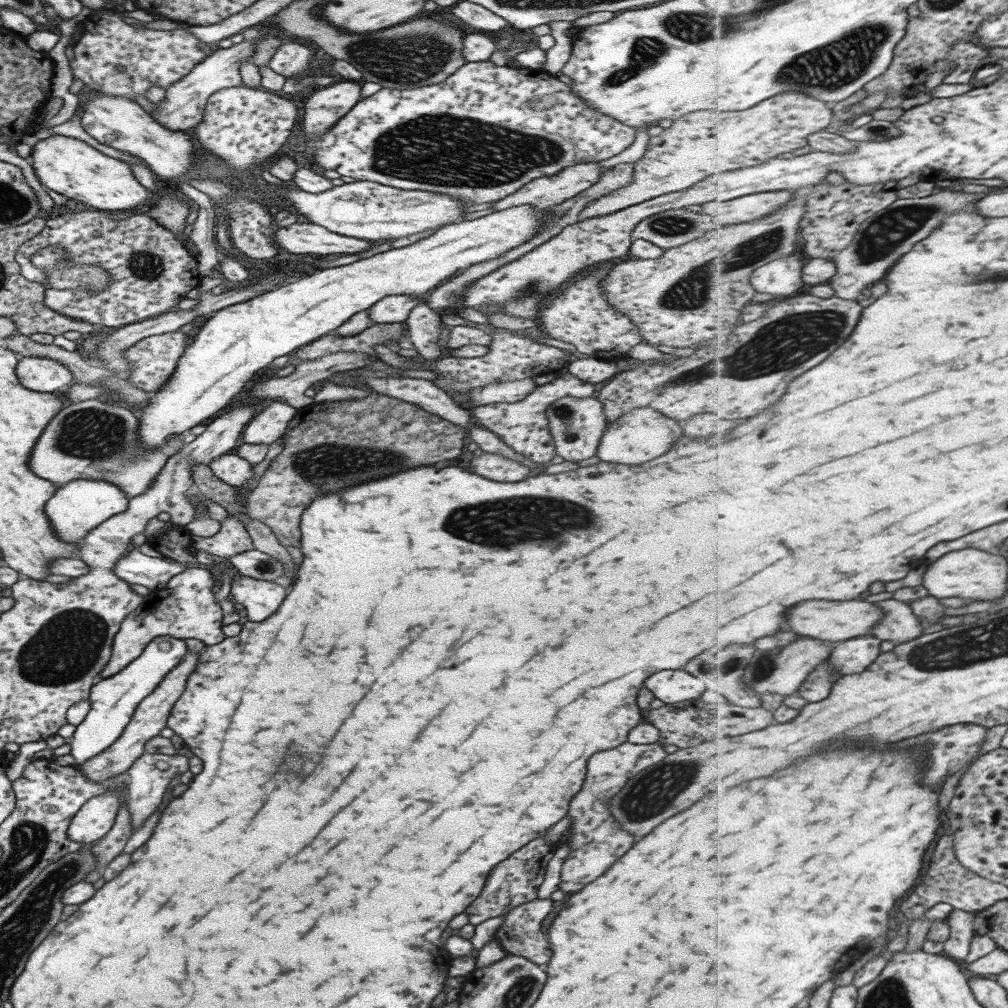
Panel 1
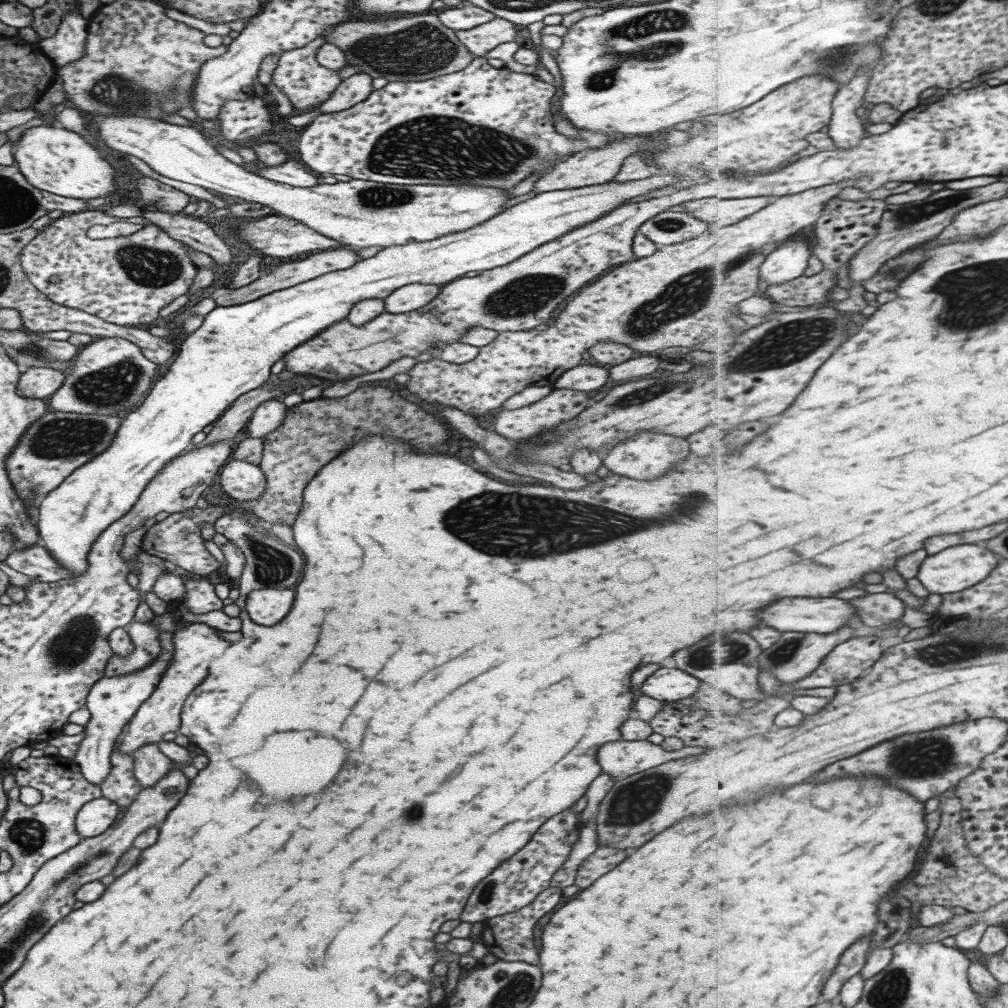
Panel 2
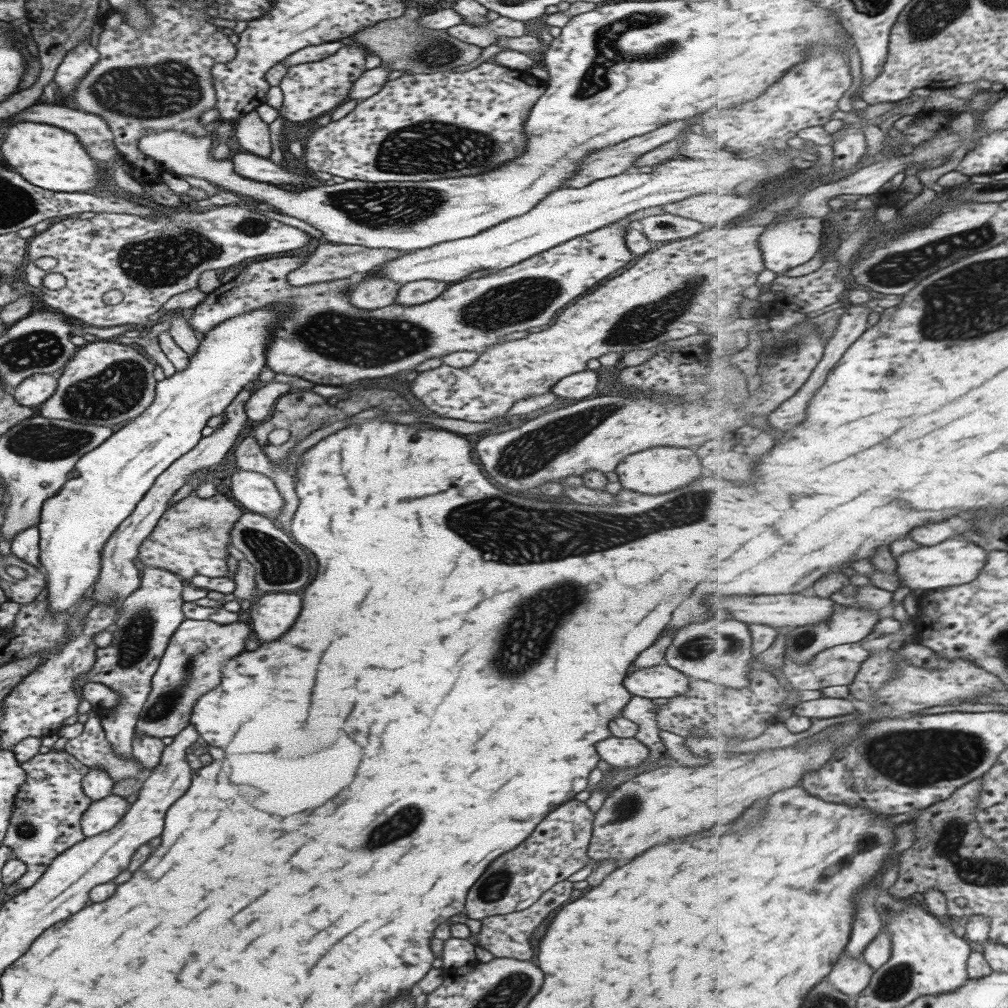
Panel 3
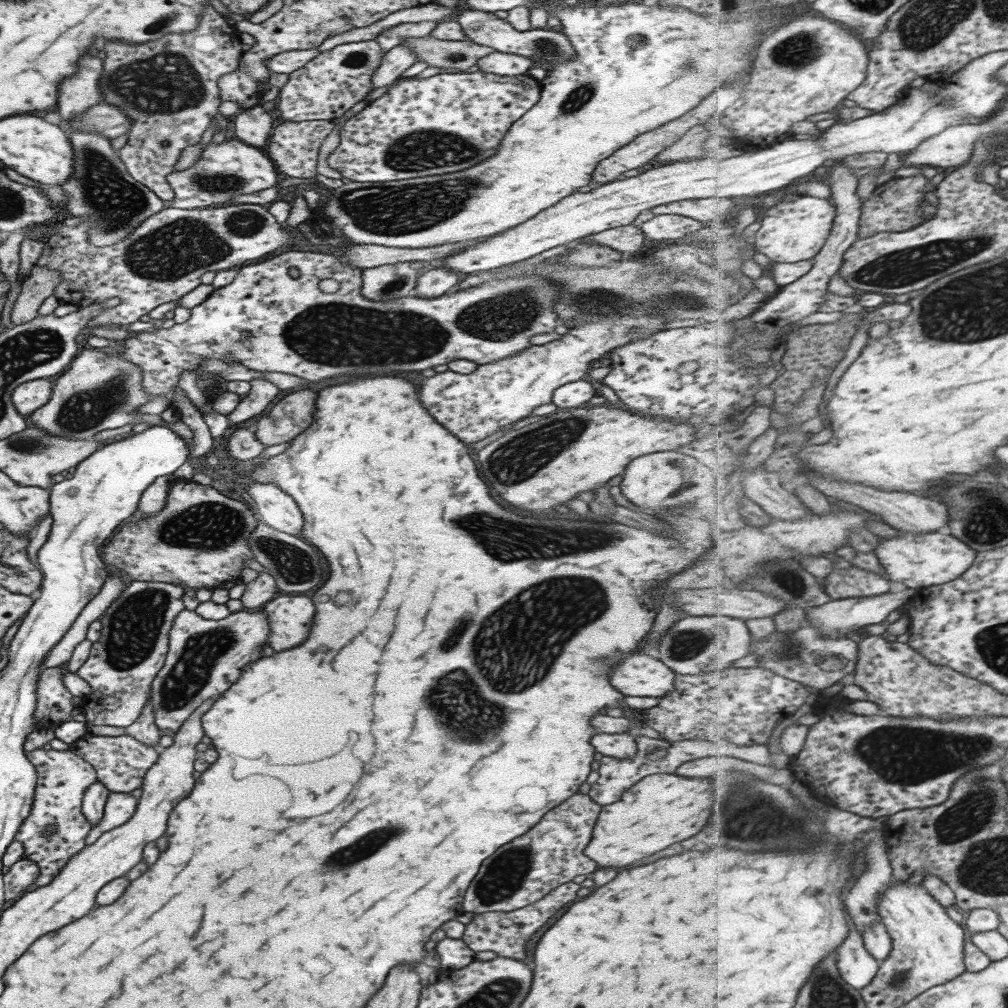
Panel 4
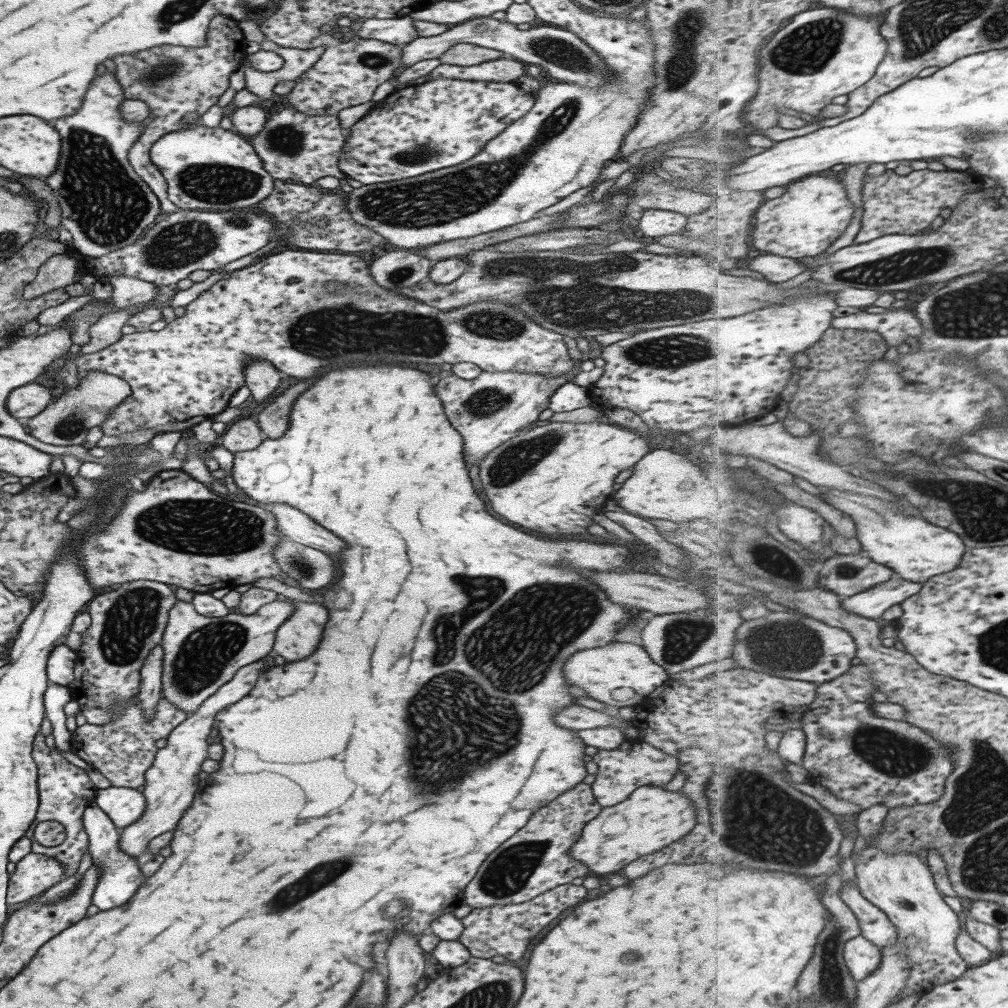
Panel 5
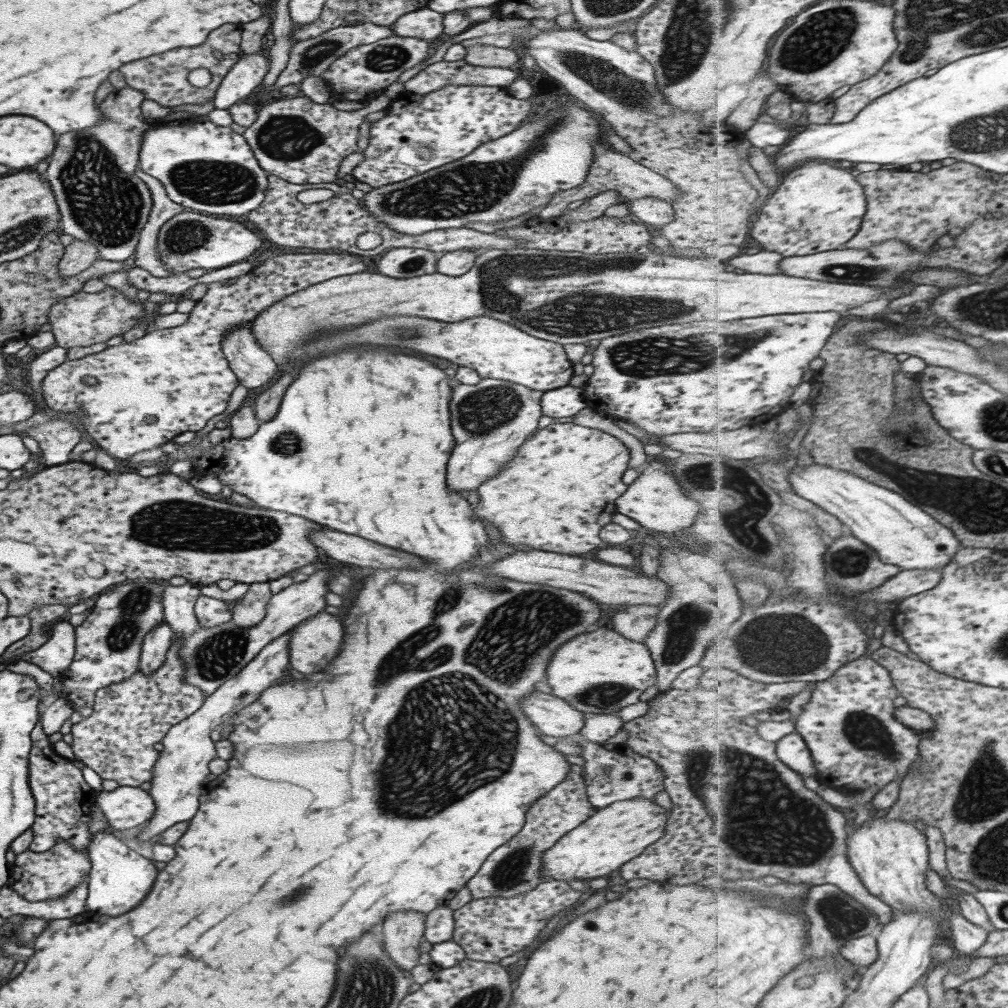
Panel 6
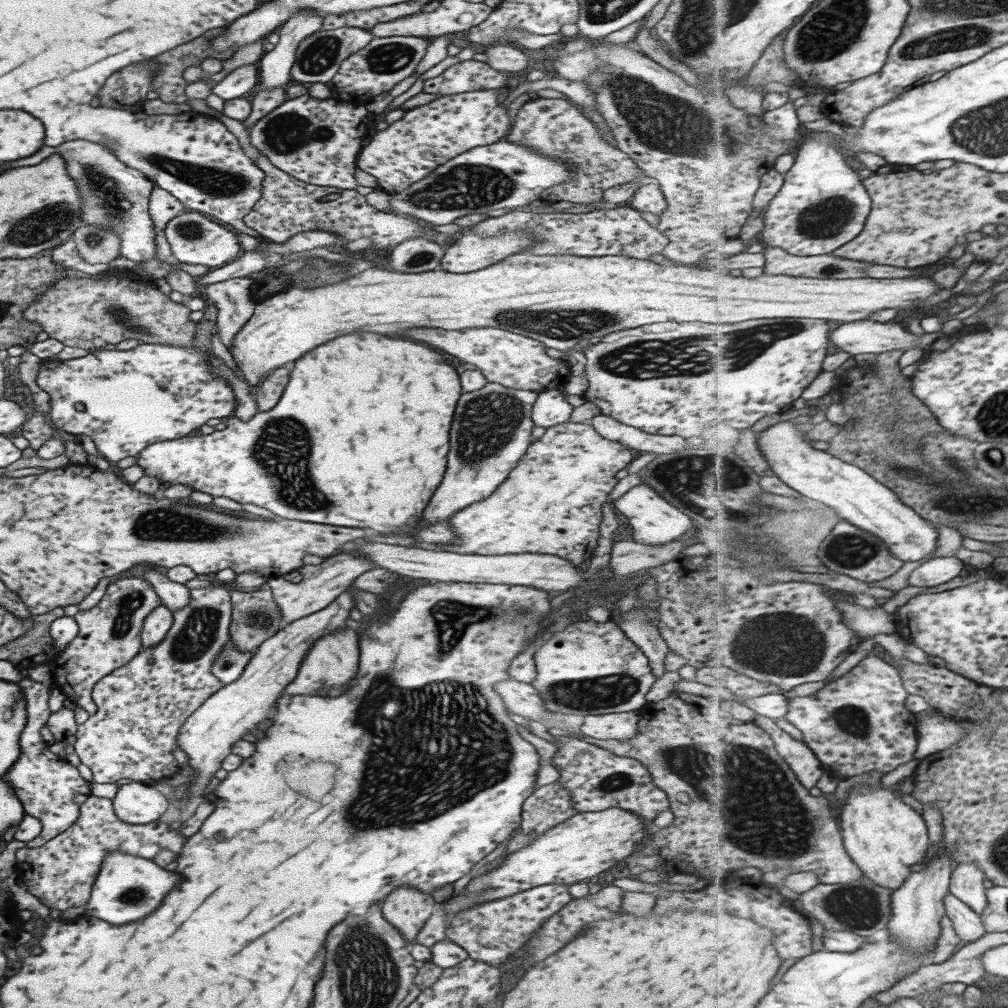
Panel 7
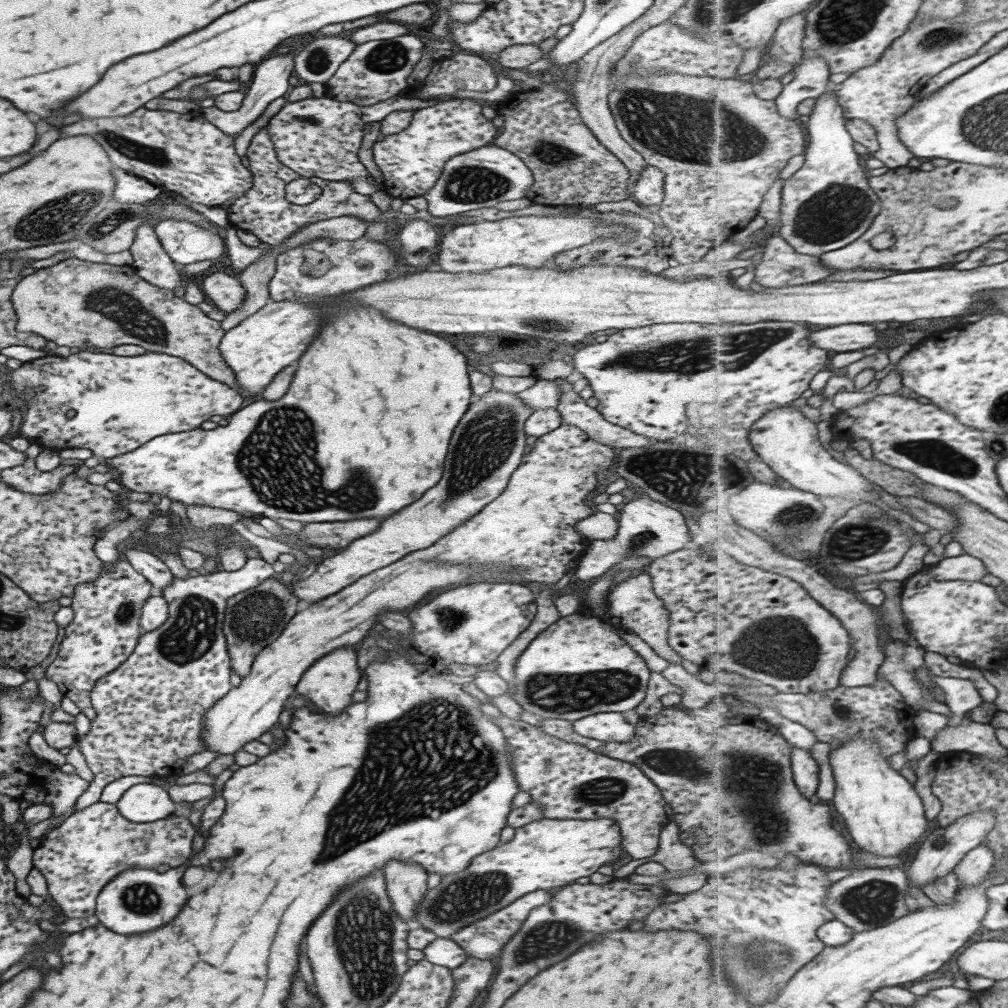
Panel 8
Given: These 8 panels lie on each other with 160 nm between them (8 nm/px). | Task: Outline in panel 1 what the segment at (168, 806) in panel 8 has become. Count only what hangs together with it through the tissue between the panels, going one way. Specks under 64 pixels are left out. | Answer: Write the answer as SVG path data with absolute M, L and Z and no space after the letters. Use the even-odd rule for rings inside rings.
M106 790L86 800L70 820L65 832L67 839L81 844L97 842L111 828L121 803L121 793L117 790Z

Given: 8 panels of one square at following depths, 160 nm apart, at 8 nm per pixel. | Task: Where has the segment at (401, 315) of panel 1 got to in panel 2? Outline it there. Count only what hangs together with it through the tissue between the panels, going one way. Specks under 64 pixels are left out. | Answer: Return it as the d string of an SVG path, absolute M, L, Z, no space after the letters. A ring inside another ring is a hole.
M406 284L391 291L382 301L388 313L406 313L425 306L441 289L432 284Z

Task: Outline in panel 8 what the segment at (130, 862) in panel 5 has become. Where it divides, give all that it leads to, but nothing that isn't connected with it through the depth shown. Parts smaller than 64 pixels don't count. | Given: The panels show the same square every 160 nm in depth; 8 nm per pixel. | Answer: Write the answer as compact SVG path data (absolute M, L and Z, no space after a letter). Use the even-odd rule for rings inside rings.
M180 867L170 868L163 873L155 871L155 868L122 870L99 891L95 899L95 918L105 928L111 928L111 932L117 934L141 934L171 922L187 900L181 886L181 874L184 870L185 868Z

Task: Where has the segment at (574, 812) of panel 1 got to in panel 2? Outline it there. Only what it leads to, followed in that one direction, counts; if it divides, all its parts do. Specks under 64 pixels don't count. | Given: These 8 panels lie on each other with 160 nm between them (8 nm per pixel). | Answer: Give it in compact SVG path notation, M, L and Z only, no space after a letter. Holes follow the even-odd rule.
M655 738L630 741L621 739L601 744L597 750L597 764L600 772L621 780L673 760L677 755L674 751L663 750L655 743ZM598 846L591 855L589 855L582 863L577 867L577 873L573 884L580 889L591 886L595 880L593 878L599 878L603 876L605 872L609 872L613 866L617 866L621 860L625 858L625 852L623 850L617 850L612 846Z

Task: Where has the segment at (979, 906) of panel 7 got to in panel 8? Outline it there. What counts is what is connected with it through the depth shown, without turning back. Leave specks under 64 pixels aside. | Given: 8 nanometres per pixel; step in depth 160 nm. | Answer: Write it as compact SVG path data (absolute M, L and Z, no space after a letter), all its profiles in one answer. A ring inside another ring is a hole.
M981 843L968 852L954 868L961 886L980 885L985 882L988 874L993 871L995 859L994 850L987 843Z

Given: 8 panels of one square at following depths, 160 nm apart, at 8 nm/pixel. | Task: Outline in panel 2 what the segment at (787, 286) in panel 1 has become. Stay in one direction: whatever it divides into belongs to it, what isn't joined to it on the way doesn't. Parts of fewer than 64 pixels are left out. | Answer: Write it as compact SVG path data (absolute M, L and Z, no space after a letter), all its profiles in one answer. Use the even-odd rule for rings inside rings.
M803 238L784 242L762 265L761 278L769 285L776 285L803 276L813 251Z

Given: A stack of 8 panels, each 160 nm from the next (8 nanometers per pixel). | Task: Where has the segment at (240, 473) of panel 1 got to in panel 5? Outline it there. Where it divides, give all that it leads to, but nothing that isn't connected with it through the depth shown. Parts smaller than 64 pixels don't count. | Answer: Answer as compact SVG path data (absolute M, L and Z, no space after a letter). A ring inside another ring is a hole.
M272 502L267 506L267 510L276 520L276 530L291 541L336 556L346 548L343 539L338 539L337 535L320 527L296 508Z

